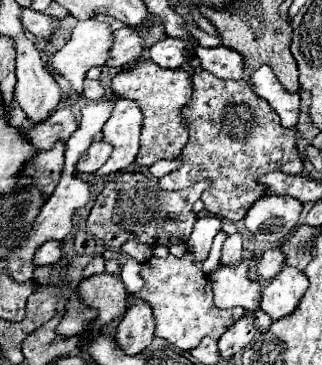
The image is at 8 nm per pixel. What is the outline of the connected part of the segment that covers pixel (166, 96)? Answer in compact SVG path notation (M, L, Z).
M150 60L134 64L132 70L124 70L112 78L112 90L120 98L130 98L144 110L140 152L136 156L136 166L152 166L162 158L174 158L182 152L188 140L188 126L182 118L182 108L192 100L192 76L184 68L160 68Z

